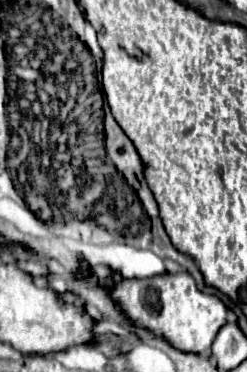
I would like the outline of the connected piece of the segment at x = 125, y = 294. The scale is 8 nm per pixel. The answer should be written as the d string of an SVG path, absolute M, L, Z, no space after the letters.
M188 273L156 275L148 279L120 279L114 289L114 299L136 325L150 329L154 335L166 337L182 351L194 353L208 351L216 333L226 323L228 313L220 297L198 291L194 279Z

